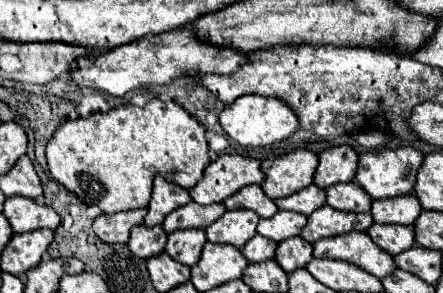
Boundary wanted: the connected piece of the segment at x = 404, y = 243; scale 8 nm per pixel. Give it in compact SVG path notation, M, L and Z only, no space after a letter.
M372 225L368 231L370 239L386 253L398 255L414 247L414 227L412 225Z

